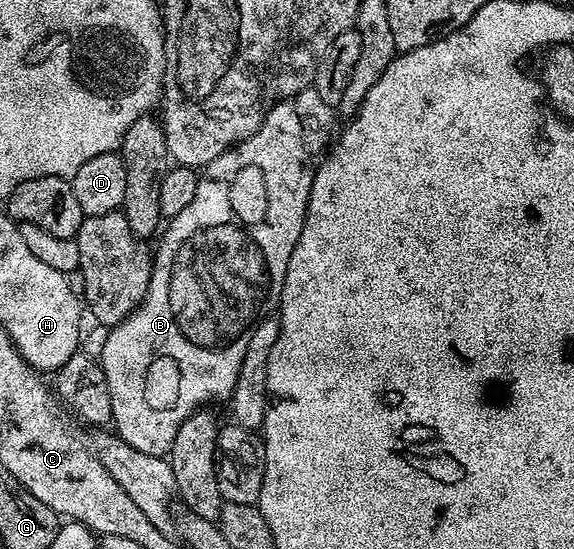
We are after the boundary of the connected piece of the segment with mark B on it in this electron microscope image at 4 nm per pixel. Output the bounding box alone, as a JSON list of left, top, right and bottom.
[101,102,313,456]

